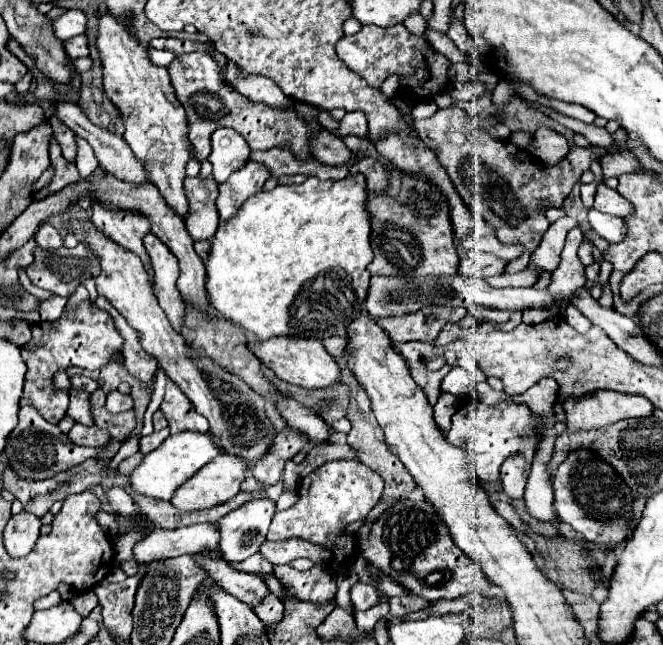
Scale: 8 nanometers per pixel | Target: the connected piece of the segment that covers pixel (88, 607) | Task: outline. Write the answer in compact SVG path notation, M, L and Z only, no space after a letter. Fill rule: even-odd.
M83 590L71 598L71 604L77 612L81 612L81 616L89 616L91 610L97 606L97 596L93 590Z

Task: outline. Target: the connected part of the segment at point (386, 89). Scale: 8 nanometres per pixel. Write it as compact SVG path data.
M397 75L389 76L381 85L380 90L389 98L393 97L400 88L400 78Z

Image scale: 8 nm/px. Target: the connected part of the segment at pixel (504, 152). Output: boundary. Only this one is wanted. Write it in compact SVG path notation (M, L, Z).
M449 106L445 110L437 110L437 114L427 120L415 120L413 128L437 154L453 188L469 206L471 214L477 220L487 220L501 244L521 244L527 252L535 252L541 236L549 228L545 208L561 208L581 172L589 170L591 160L599 160L607 150L599 146L573 146L565 160L555 166L545 166L541 160L531 156L527 150L517 148L509 140L493 140L487 134L487 128L493 124L495 120L491 118L477 122L463 108Z

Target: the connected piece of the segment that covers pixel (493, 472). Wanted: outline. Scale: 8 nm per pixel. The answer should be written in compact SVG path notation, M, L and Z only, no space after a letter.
M481 402L463 404L453 414L453 426L447 432L447 440L455 446L461 446L467 456L473 460L477 478L483 482L495 482L499 478L501 464L513 452L521 452L527 460L533 460L537 442L539 442L539 416L529 412L525 406L517 404L495 404L487 406Z

